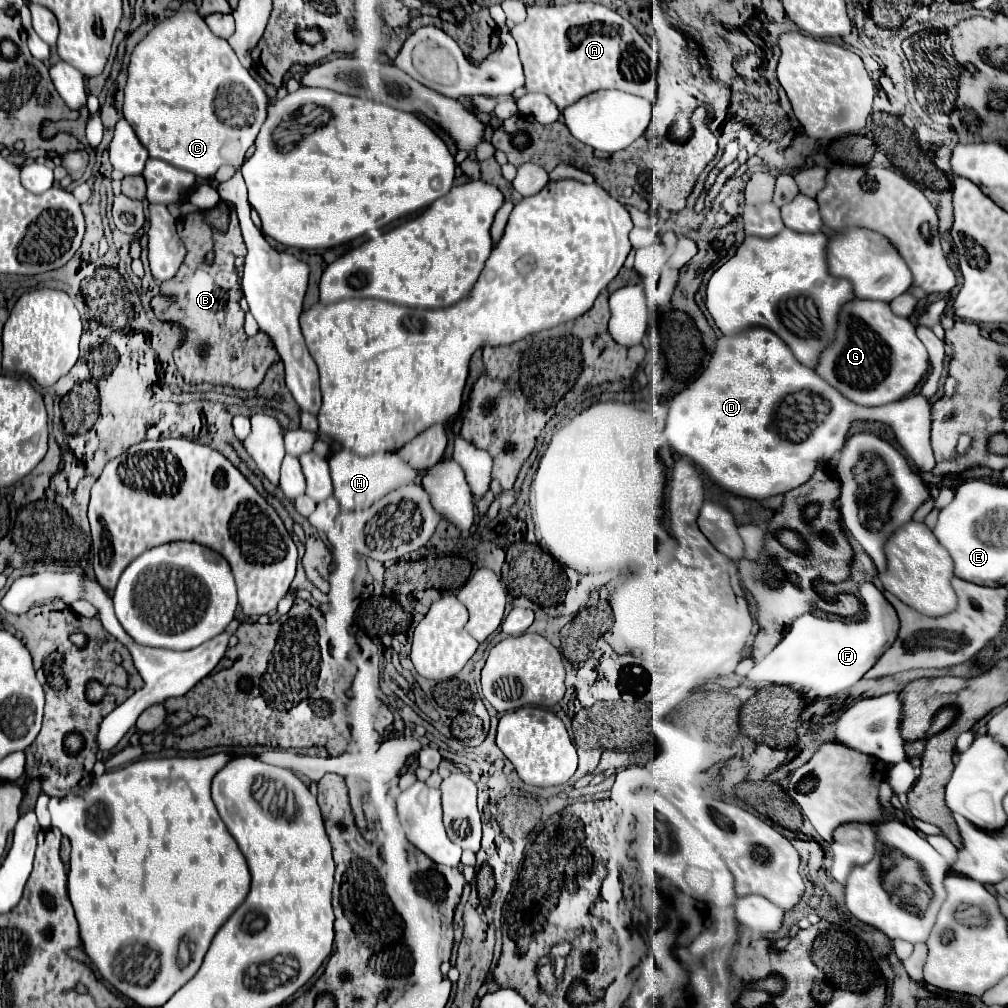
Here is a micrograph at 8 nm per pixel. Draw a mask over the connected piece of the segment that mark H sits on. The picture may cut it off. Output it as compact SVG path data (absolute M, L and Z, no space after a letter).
M346 449L336 451L330 457L330 475L334 481L334 497L344 511L356 511L360 507L370 507L384 495L392 493L402 485L416 485L422 477L414 467L410 467L398 453L376 453L370 457L358 457Z

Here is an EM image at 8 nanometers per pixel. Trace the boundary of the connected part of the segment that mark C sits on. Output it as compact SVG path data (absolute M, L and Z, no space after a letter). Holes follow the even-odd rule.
M184 11L184 13L178 13L178 15L174 15L174 17L166 19L166 21L162 21L160 25L156 25L156 27L136 45L136 49L134 49L132 57L130 57L128 83L126 83L126 89L124 89L124 119L132 125L132 129L136 131L138 139L140 139L140 143L148 149L148 153L150 153L148 159L162 159L162 161L166 161L166 163L170 163L170 165L174 165L174 167L178 167L178 169L190 171L190 173L194 173L196 177L204 177L204 179L212 179L214 173L216 173L222 165L236 165L236 172L228 181L238 179L236 175L240 175L240 183L244 185L244 189L246 189L246 199L248 199L247 187L241 174L242 166L240 165L242 165L242 161L244 161L246 151L254 145L254 139L256 139L256 135L258 135L258 131L260 131L260 125L262 125L264 119L266 119L266 93L264 93L264 91L260 89L260 85L250 77L250 73L242 67L242 63L238 61L236 53L234 53L232 47L228 45L228 41L216 37L216 35L208 29L206 21L204 21L198 13ZM220 99L224 101L226 109L220 109Z

